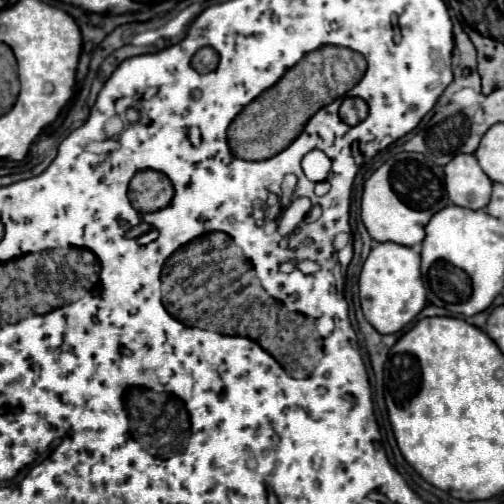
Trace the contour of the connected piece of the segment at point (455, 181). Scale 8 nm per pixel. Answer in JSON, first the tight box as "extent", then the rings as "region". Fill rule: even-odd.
{"extent":[446,155,492,209],"region":[[[456,155],[446,167],[446,191],[450,201],[466,209],[484,209],[490,203],[492,181],[484,175],[474,155]]]}

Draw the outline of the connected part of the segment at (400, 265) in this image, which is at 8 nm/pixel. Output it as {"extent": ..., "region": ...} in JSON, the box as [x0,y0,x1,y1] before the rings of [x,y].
{"extent":[360,243,426,335],"region":[[[378,243],[360,273],[360,303],[364,317],[380,335],[402,331],[426,307],[426,289],[420,277],[420,255],[398,243]]]}

